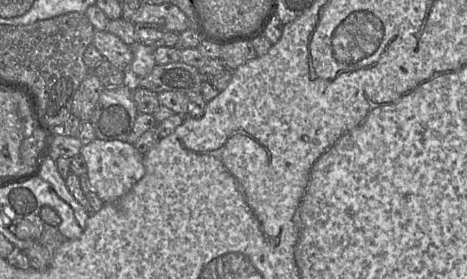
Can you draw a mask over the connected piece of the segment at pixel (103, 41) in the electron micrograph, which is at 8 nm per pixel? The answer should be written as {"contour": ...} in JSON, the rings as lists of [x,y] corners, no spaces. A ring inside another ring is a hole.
{"contour":[[[95,30],[92,44],[106,60],[117,68],[129,72],[133,53],[131,47],[118,36],[107,31]]]}

